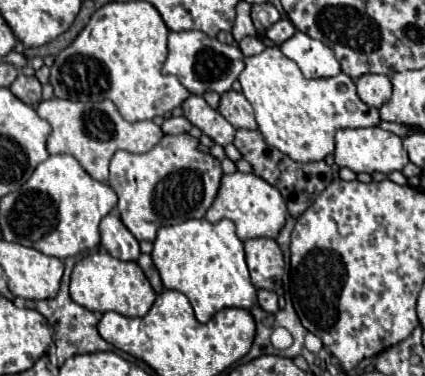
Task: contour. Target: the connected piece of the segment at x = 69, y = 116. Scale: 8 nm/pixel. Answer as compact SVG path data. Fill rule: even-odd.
M49 99L39 103L37 115L49 121L49 125L53 127L53 133L47 139L47 151L51 155L55 153L73 155L93 179L103 183L109 177L109 161L117 149L127 149L131 153L145 153L153 149L163 137L161 127L157 127L153 121L139 121L139 123L125 121L109 99L101 103Z

